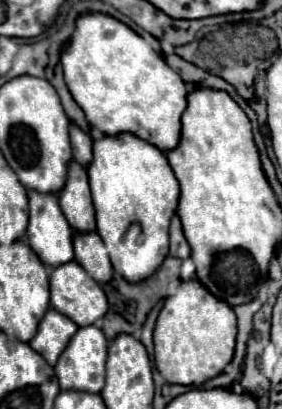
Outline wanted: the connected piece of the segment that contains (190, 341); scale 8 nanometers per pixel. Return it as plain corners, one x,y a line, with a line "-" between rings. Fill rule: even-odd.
197,278
179,284
177,292
169,296
157,316
153,330
155,366
171,384
203,384
217,376
233,358
237,334
237,318
233,308
215,298

